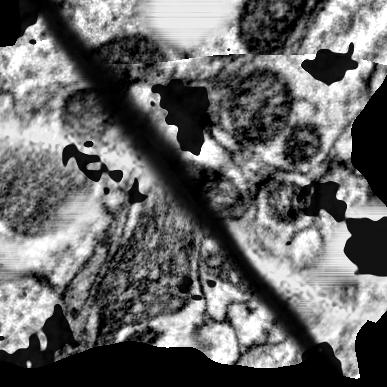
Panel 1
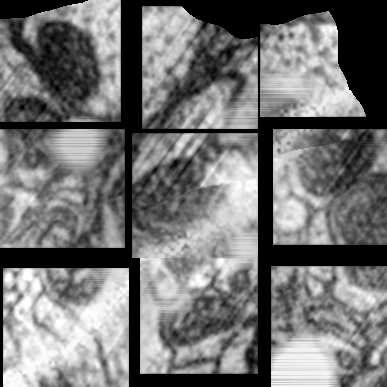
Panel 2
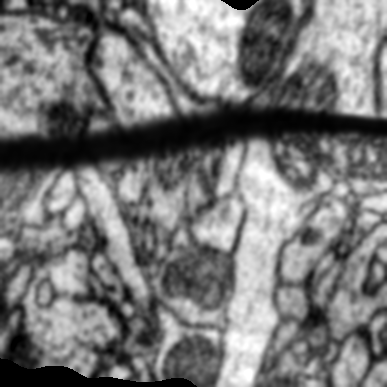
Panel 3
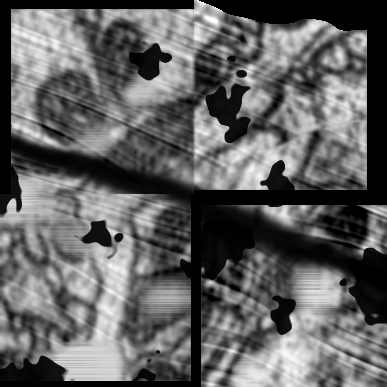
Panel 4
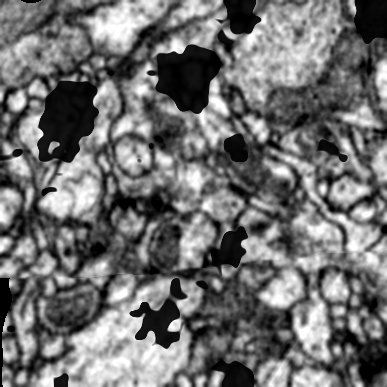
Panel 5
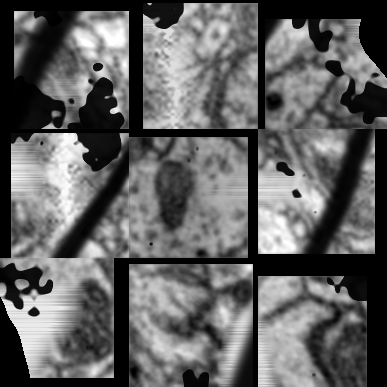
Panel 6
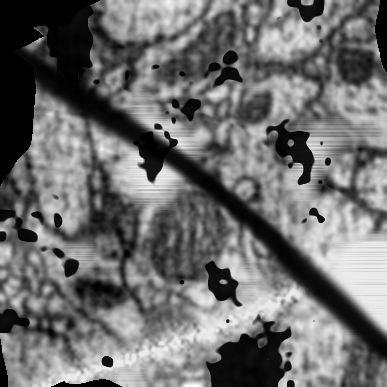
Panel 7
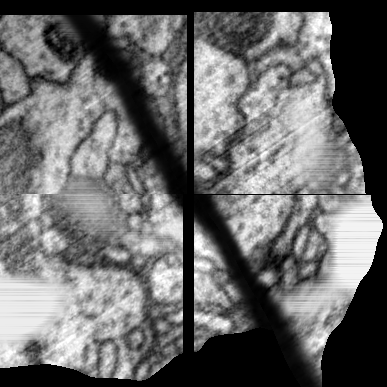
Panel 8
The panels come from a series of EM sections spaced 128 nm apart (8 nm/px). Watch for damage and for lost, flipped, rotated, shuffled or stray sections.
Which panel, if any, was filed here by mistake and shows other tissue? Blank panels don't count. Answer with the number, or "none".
5

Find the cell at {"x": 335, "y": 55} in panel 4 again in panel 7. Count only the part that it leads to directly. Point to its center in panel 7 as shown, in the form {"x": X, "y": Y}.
{"x": 356, "y": 28}

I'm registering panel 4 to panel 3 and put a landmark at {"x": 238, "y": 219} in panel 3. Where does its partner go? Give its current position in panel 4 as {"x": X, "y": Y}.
{"x": 139, "y": 233}

